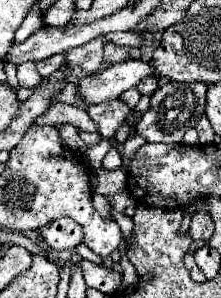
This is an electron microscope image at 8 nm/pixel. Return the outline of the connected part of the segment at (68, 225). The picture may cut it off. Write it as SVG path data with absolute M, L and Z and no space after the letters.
M57 219L39 231L45 237L45 243L57 251L75 249L83 243L83 229L73 219Z

